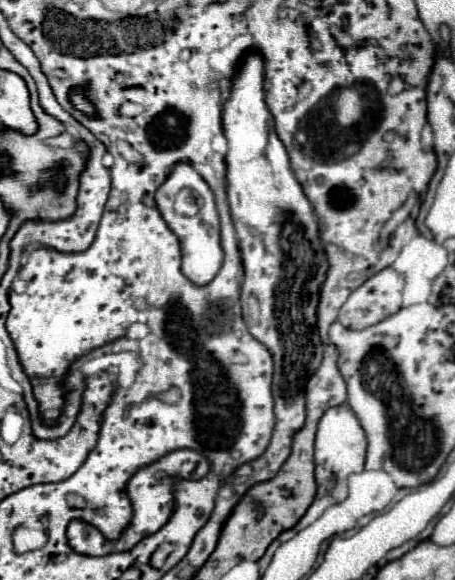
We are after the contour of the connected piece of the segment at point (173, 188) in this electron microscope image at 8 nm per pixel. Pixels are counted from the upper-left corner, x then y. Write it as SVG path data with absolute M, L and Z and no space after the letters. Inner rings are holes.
M178 164L172 174L166 178L166 182L156 190L156 204L168 224L168 228L178 236L180 246L182 246L182 272L184 276L194 282L196 286L206 286L214 280L214 276L222 268L224 260L224 250L220 244L220 220L218 220L218 210L214 204L214 194L210 192L208 184L204 178L190 166L190 164ZM187 188L190 199L197 203L197 210L193 210L193 217L181 216L174 210L174 200L180 190Z

